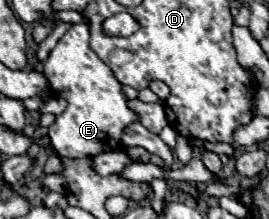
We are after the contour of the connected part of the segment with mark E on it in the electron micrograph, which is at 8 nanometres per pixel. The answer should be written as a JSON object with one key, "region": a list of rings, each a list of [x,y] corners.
{"region":[[[72,24],[68,32],[58,40],[56,48],[44,62],[44,74],[50,82],[54,94],[68,100],[68,108],[56,116],[54,124],[48,128],[52,148],[68,158],[96,156],[104,150],[114,150],[120,142],[124,126],[136,122],[136,114],[126,106],[126,96],[120,92],[120,84],[112,70],[90,50],[88,46],[88,26]]]}

